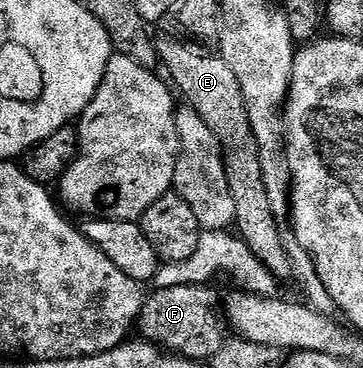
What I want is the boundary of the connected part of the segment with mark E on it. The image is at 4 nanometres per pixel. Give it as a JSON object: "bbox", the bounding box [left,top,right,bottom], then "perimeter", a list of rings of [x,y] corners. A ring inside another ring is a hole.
{"bbox":[155,36,292,279],"perimeter":[[[163,36],[163,39],[160,37],[156,41],[155,51],[159,53],[162,69],[167,69],[166,77],[173,83],[174,89],[178,91],[181,98],[181,93],[183,93],[183,98],[187,101],[184,103],[190,109],[195,110],[197,116],[201,116],[201,120],[205,120],[205,124],[209,124],[209,132],[213,132],[213,136],[217,136],[217,144],[223,149],[225,180],[229,180],[229,193],[233,195],[233,212],[235,213],[233,226],[239,238],[245,240],[245,244],[249,244],[253,256],[257,256],[257,260],[261,260],[261,264],[265,264],[265,268],[269,268],[269,272],[273,272],[275,278],[290,279],[292,273],[289,252],[284,237],[279,232],[278,219],[273,216],[269,198],[265,193],[265,182],[261,176],[261,162],[257,152],[257,136],[253,136],[253,124],[249,124],[245,96],[241,96],[241,84],[237,84],[237,76],[234,74],[233,68],[229,68],[229,64],[225,64],[225,60],[221,56],[212,56],[194,45],[181,43],[169,36]]]}

